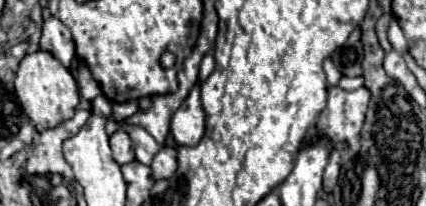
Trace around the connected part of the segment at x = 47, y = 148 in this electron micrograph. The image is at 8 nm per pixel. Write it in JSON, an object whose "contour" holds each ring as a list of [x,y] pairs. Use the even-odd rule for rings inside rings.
{"contour":[[[78,109],[72,119],[60,123],[54,129],[42,131],[38,143],[32,147],[30,157],[28,157],[26,165],[24,165],[24,175],[34,177],[34,175],[58,173],[66,181],[74,181],[72,167],[66,163],[66,159],[62,155],[62,143],[64,143],[64,139],[74,137],[86,125],[90,115],[92,115],[90,109],[88,111]]]}

